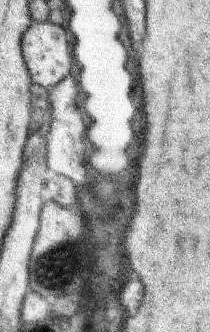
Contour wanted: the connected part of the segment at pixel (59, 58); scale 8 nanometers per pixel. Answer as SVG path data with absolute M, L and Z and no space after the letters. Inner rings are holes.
M31 21L28 29L21 39L22 57L27 65L30 79L46 89L61 82L71 72L71 50L67 34L62 26L57 26L49 21Z

